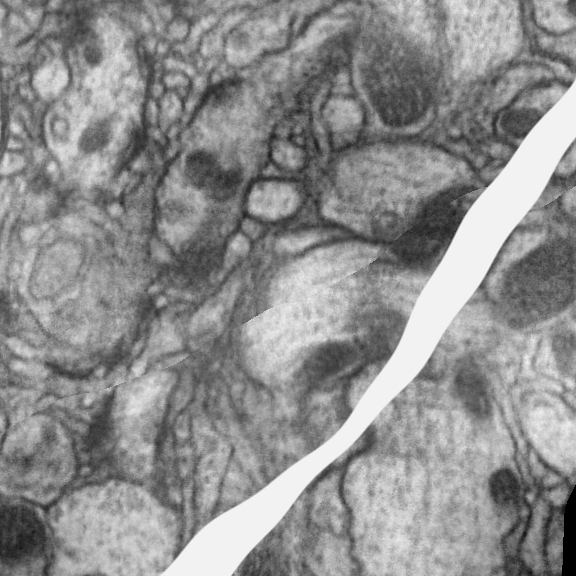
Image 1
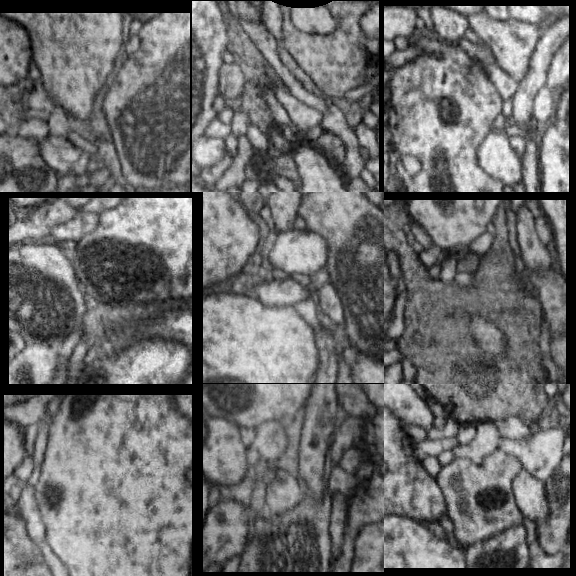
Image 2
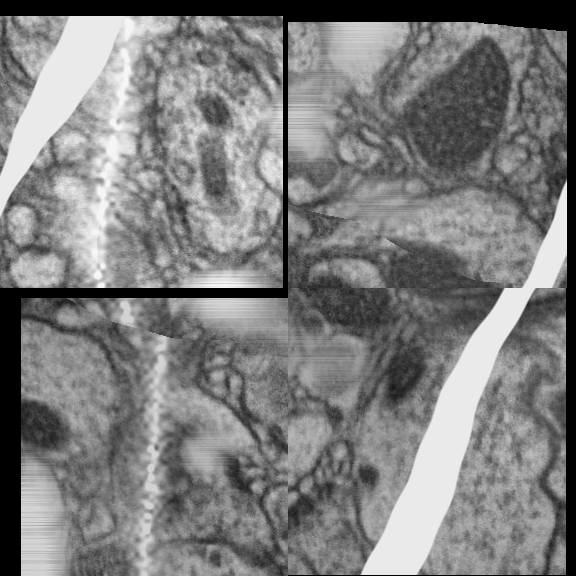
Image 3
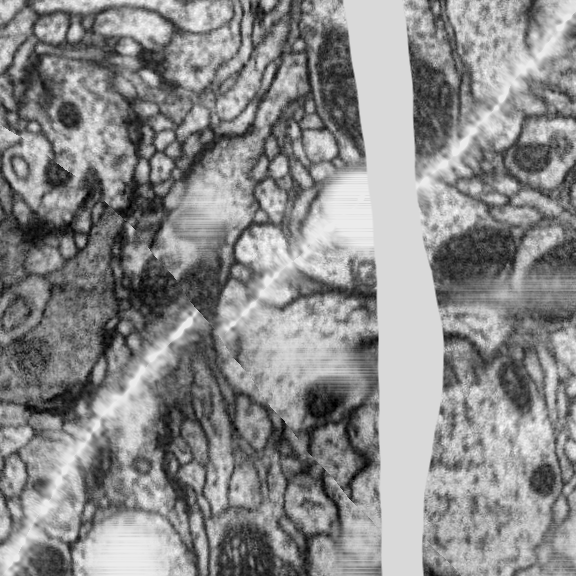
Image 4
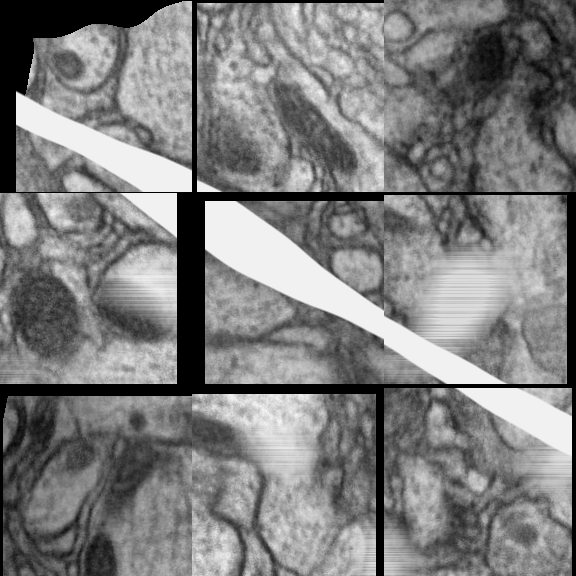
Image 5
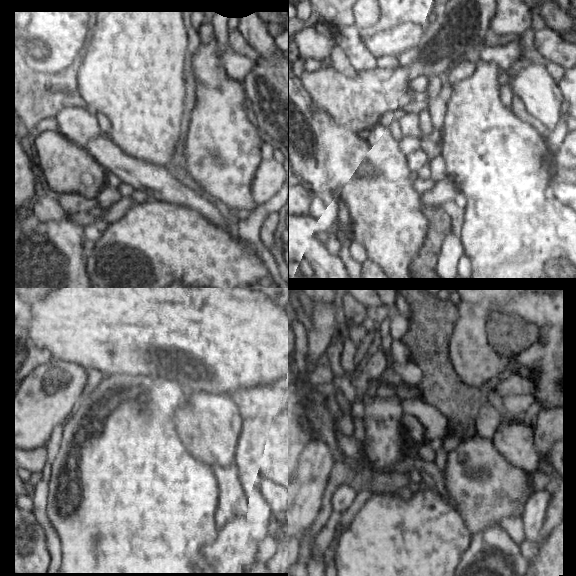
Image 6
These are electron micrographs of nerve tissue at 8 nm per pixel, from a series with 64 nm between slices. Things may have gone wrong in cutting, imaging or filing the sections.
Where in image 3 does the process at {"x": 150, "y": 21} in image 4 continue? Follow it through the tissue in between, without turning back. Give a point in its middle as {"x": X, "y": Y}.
{"x": 158, "y": 20}

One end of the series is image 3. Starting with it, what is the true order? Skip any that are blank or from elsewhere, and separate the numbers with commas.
3, 2, 4, 1, 5, 6

